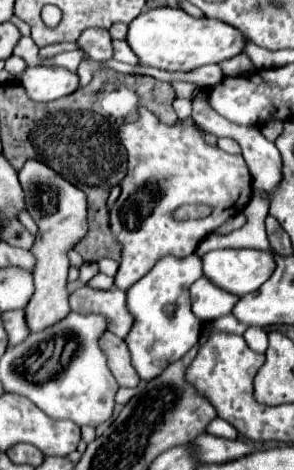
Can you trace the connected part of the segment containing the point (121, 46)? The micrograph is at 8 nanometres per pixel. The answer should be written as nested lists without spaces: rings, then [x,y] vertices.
[[[113,39],[113,59],[123,61],[123,63],[129,63],[129,65],[135,65],[137,63],[137,57],[129,49],[127,41],[119,41],[119,39]]]

